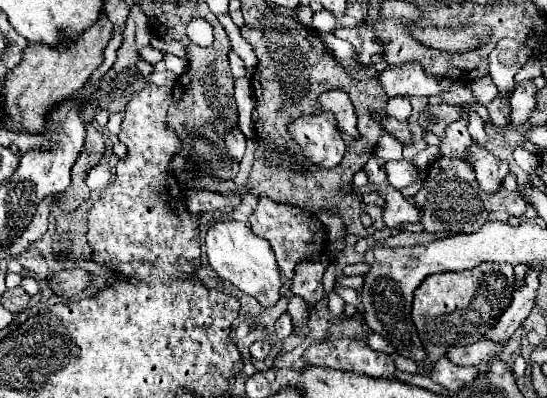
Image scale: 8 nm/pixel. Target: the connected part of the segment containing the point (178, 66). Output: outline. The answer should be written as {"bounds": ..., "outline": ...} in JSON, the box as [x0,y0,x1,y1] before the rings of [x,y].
{"bounds":[164,54,184,74],"outline":[[[164,54],[164,62],[166,62],[166,70],[170,70],[170,72],[174,72],[174,74],[184,72],[184,58],[178,58],[174,54]]]}

